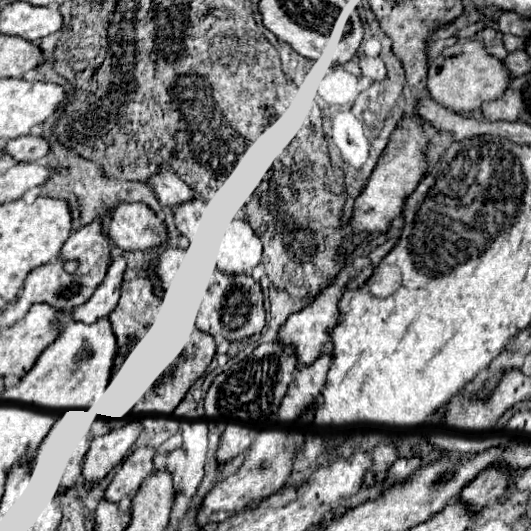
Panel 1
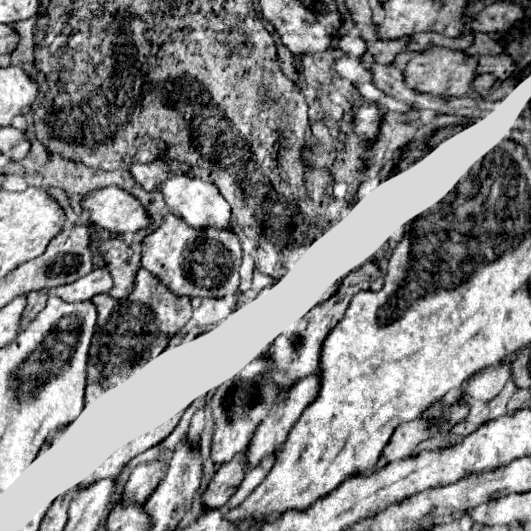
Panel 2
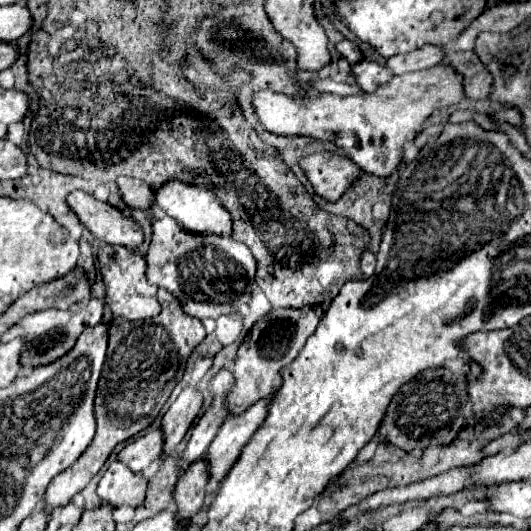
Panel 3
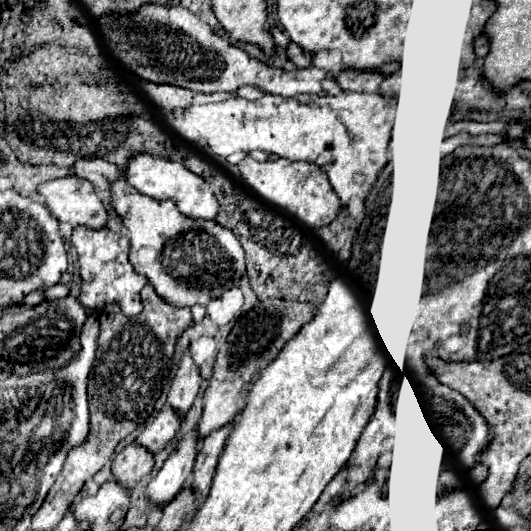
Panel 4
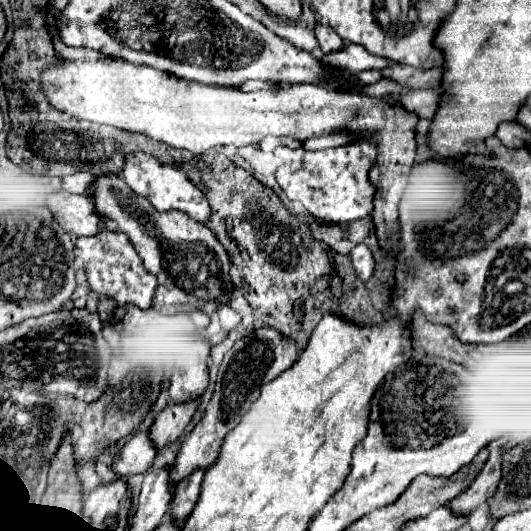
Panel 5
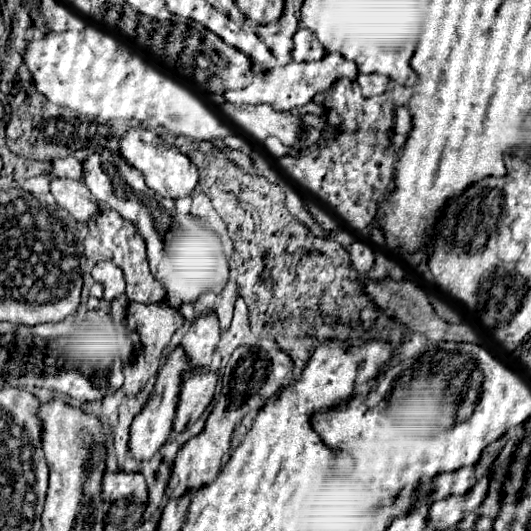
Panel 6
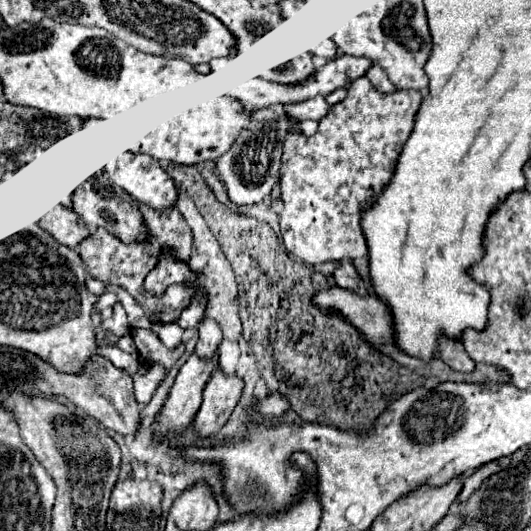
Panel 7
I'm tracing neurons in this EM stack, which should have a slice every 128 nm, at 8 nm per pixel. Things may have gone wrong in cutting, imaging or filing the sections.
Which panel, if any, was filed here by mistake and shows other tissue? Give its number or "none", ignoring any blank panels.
none

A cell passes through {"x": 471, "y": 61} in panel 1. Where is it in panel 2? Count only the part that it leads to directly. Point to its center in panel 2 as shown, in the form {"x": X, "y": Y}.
{"x": 444, "y": 72}

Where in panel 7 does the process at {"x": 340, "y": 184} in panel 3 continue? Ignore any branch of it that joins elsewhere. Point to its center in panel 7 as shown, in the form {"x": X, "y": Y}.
{"x": 328, "y": 177}

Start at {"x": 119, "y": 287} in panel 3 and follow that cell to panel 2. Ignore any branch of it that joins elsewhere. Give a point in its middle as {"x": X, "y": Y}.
{"x": 124, "y": 265}

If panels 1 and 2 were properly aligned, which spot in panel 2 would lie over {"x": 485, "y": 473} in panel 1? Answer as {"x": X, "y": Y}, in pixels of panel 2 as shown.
{"x": 482, "y": 498}

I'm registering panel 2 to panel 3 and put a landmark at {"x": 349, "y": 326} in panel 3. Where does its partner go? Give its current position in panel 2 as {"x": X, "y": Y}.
{"x": 361, "y": 340}

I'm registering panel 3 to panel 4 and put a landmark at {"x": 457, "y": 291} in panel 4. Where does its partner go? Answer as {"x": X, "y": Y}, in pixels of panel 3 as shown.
{"x": 458, "y": 271}

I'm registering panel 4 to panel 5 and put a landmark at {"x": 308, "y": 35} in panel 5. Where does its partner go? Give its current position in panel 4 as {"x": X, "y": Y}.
{"x": 268, "y": 47}

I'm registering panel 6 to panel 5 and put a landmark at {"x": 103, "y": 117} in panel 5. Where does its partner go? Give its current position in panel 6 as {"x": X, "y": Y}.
{"x": 115, "y": 103}

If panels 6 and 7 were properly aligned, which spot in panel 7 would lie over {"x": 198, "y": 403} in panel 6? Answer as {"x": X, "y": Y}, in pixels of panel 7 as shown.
{"x": 205, "y": 430}

